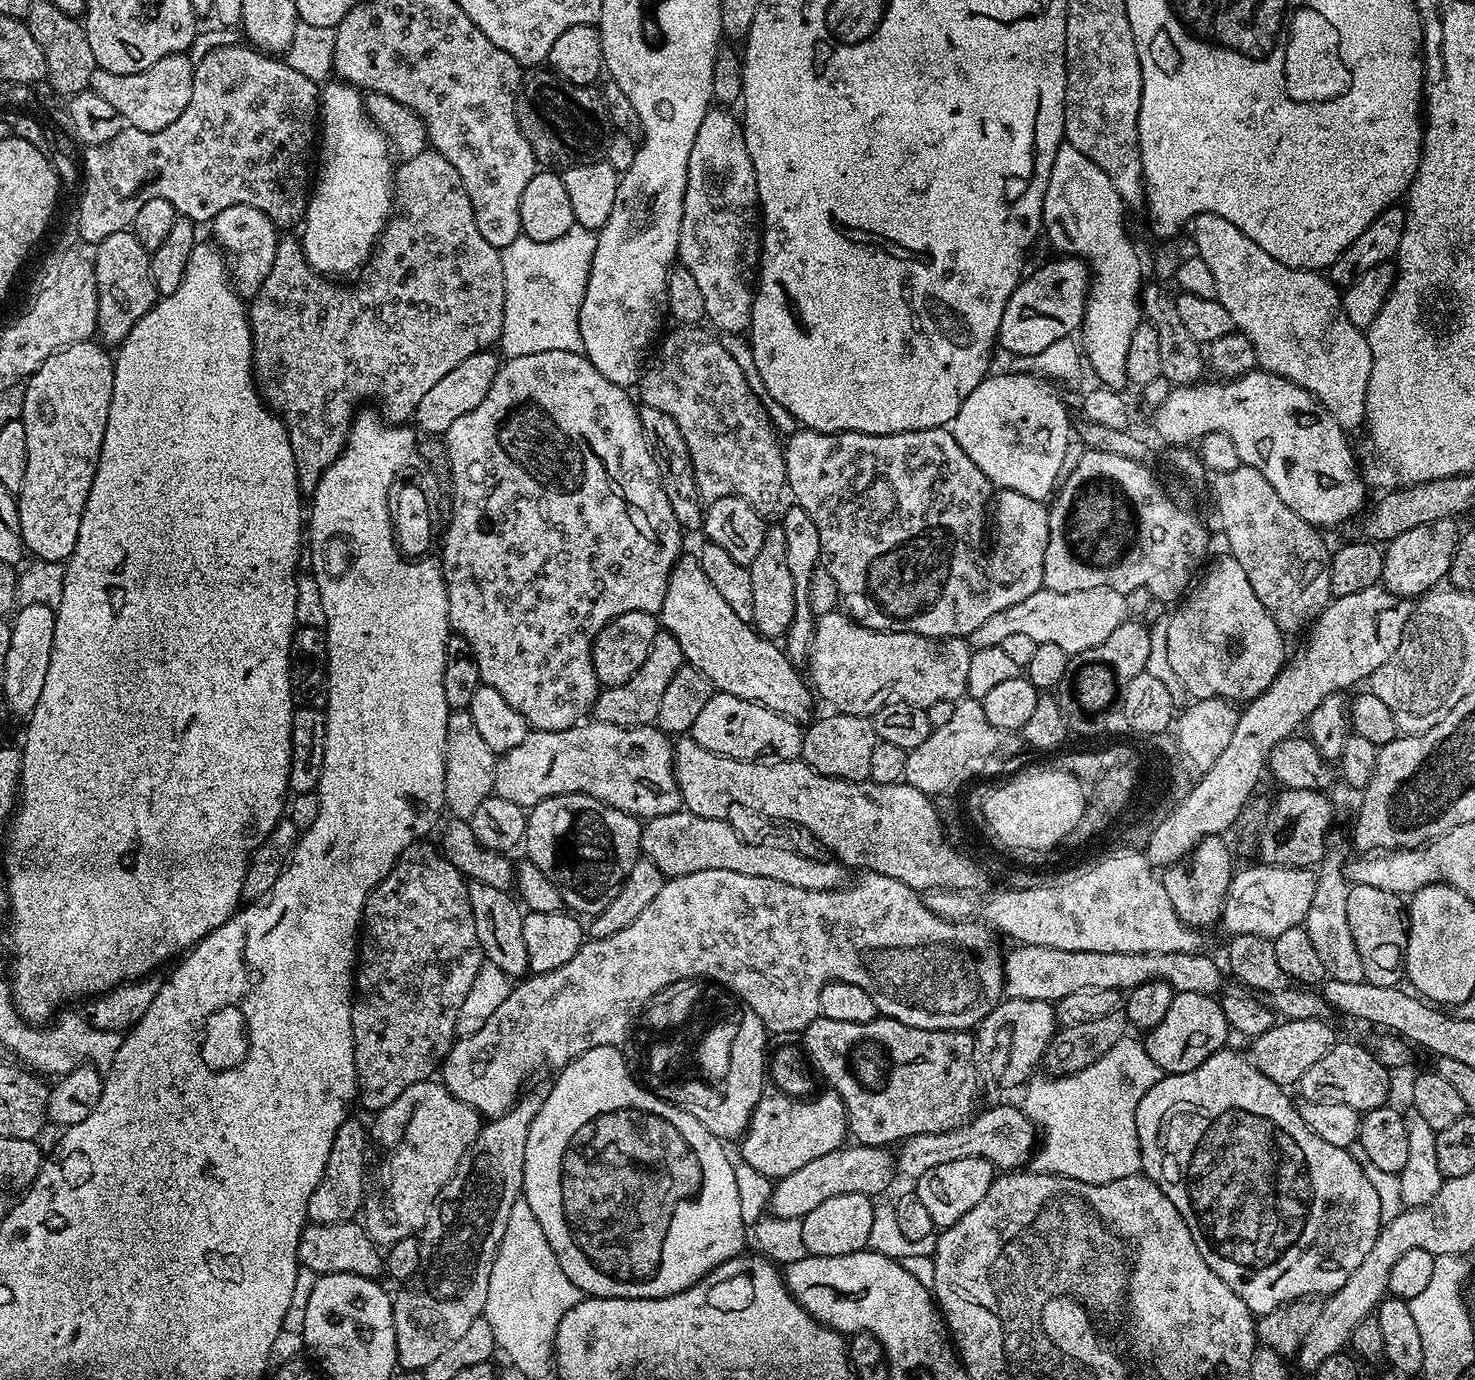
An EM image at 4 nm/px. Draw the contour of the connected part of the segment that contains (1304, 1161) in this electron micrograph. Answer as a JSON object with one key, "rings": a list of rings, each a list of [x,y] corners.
{"rings":[[[1225,1046],[1216,1052],[1202,1066],[1198,1066],[1189,1072],[1182,1074],[1164,1074],[1150,1090],[1146,1090],[1146,1095],[1142,1097],[1142,1102],[1138,1102],[1136,1111],[1136,1125],[1138,1126],[1138,1142],[1140,1143],[1140,1167],[1143,1175],[1148,1176],[1153,1182],[1160,1186],[1160,1189],[1178,1206],[1178,1214],[1186,1222],[1194,1242],[1198,1246],[1198,1254],[1206,1258],[1206,1266],[1246,1302],[1246,1306],[1251,1310],[1253,1317],[1259,1318],[1270,1314],[1270,1310],[1277,1308],[1279,1304],[1284,1304],[1288,1300],[1296,1300],[1299,1296],[1314,1296],[1317,1298],[1327,1298],[1332,1293],[1338,1291],[1342,1286],[1346,1286],[1346,1280],[1358,1266],[1362,1266],[1362,1258],[1370,1254],[1370,1246],[1378,1238],[1382,1221],[1380,1218],[1380,1203],[1378,1202],[1378,1190],[1366,1178],[1362,1166],[1352,1157],[1351,1151],[1347,1148],[1330,1146],[1314,1130],[1310,1130],[1302,1122],[1300,1109],[1287,1096],[1285,1089],[1279,1084],[1270,1082],[1266,1074],[1262,1074],[1252,1065],[1251,1059],[1240,1052],[1231,1052],[1231,1047]]]}

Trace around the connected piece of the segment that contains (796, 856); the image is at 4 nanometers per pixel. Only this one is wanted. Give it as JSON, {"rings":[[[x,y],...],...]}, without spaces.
{"rings":[[[687,810],[651,817],[640,829],[640,847],[666,878],[698,870],[734,870],[750,874],[750,878],[774,878],[774,882],[786,882],[786,886],[802,886],[802,890],[830,890],[845,887],[850,876],[849,869],[835,858],[815,860],[784,842],[755,845],[744,841],[726,819],[702,818]]]}

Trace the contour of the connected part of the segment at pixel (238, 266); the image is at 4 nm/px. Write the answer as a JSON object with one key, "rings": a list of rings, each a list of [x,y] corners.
{"rings":[[[239,204],[222,210],[210,221],[210,228],[216,235],[215,243],[230,257],[230,275],[236,291],[244,298],[256,296],[274,266],[274,254],[281,239],[275,222],[262,210]]]}

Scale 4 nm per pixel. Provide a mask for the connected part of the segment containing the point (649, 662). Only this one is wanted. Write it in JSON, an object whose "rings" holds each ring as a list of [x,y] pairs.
{"rings":[[[658,630],[654,634],[654,642],[650,646],[650,654],[646,654],[646,662],[622,686],[604,688],[596,698],[594,716],[601,724],[613,724],[623,728],[642,728],[651,725],[658,714],[658,706],[662,702],[662,694],[666,691],[666,685],[678,670],[684,667],[686,661],[682,654],[682,646],[678,646],[678,638],[674,634]]]}

